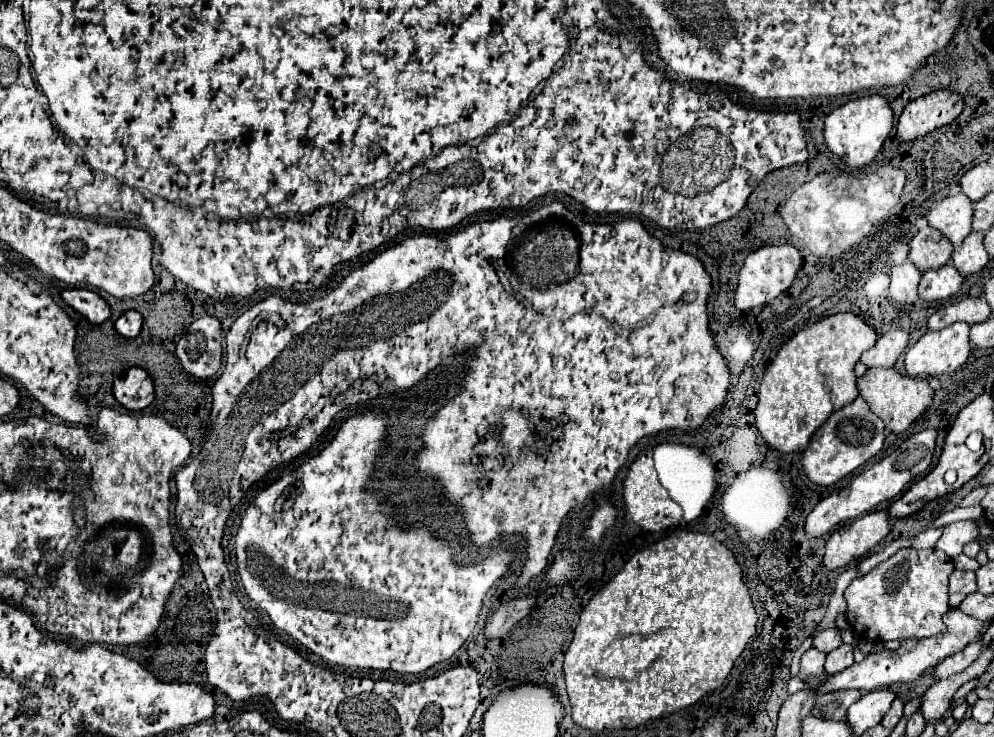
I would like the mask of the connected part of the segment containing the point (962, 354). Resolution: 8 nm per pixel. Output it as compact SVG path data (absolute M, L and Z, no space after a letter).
M955 323L941 331L927 331L905 355L909 377L935 377L959 369L971 353L969 325Z

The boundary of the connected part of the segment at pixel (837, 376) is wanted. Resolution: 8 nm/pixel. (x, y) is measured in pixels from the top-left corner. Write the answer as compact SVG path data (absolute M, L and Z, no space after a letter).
M837 313L833 317L827 317L803 331L799 331L797 335L791 337L785 345L781 347L781 351L777 353L777 357L773 359L773 363L767 367L767 373L761 381L759 387L759 403L755 409L755 417L757 417L757 429L761 433L761 437L765 439L765 443L773 449L777 449L779 453L801 453L805 451L805 447L811 441L811 435L841 407L845 407L847 403L851 403L853 399L857 399L859 389L857 389L857 377L853 373L855 363L859 361L861 353L871 349L877 341L875 331L861 321L857 315L853 313Z

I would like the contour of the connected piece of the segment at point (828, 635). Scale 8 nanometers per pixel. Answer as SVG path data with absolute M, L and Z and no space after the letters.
M829 629L829 631L823 631L819 633L815 639L813 639L813 647L819 649L819 651L825 651L825 653L831 653L833 649L837 649L841 645L841 635L839 631L835 629Z

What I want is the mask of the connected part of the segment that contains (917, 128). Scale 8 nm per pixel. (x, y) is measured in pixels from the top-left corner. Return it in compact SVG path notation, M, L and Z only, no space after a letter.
M933 91L911 101L897 123L897 141L915 141L917 137L949 125L963 111L963 99L951 91Z

